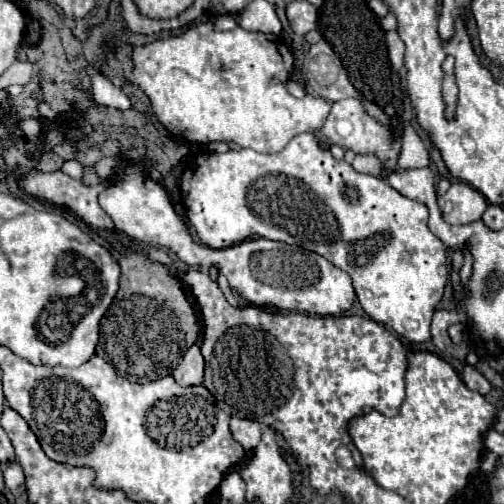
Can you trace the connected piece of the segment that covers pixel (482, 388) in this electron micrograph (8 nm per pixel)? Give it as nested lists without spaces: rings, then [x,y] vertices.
[[[465,365],[463,381],[465,381],[465,385],[467,385],[469,389],[473,389],[473,391],[477,391],[477,393],[481,393],[481,395],[489,395],[489,391],[493,389],[491,383],[489,383],[475,367],[471,367],[471,365]]]

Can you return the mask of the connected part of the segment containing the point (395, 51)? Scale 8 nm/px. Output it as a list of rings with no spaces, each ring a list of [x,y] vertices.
[[[387,31],[387,45],[389,45],[389,59],[393,67],[399,71],[403,69],[403,55],[405,55],[405,43],[395,31]]]

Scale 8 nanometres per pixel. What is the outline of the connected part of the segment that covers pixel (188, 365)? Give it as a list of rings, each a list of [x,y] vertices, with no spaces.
[[[197,345],[189,347],[187,353],[183,355],[181,363],[177,365],[177,369],[173,371],[173,377],[179,385],[201,385],[203,383],[203,355],[201,349]]]

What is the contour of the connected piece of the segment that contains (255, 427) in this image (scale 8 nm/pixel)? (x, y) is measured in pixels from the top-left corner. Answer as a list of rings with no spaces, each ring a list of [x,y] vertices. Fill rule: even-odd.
[[[231,419],[231,433],[235,437],[235,441],[239,441],[245,449],[255,449],[261,441],[261,425],[257,421],[249,421],[249,419]]]

